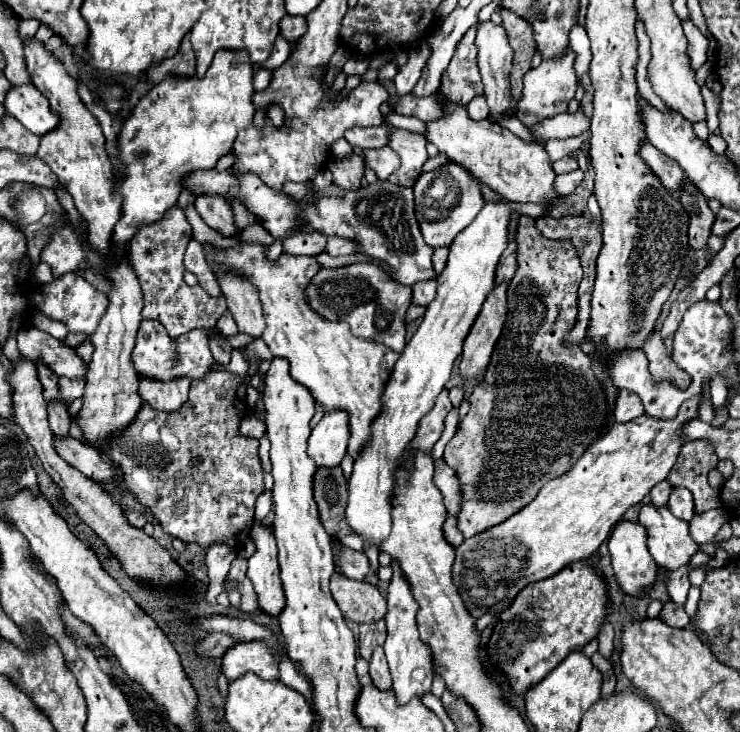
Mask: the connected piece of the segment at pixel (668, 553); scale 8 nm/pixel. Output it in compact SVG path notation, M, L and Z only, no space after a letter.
M645 504L639 514L639 524L647 528L647 548L657 566L677 570L687 566L699 544L689 536L689 524L675 518L669 508Z

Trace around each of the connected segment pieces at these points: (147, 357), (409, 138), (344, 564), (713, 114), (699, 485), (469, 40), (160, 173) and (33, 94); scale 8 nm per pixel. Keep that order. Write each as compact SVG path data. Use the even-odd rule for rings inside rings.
M144 319L139 326L131 357L139 378L151 378L161 382L169 382L173 378L203 380L215 364L209 352L209 336L205 330L191 330L183 334L177 344L173 344L165 332L165 326L157 320L148 319Z
M393 128L391 136L389 136L389 146L399 154L401 164L399 170L403 174L393 174L389 180L397 182L401 186L413 186L417 182L417 178L421 176L423 164L427 162L427 150L425 150L425 136L409 132L409 130L401 130L401 128Z
M341 548L339 566L341 566L341 572L345 572L345 576L351 578L351 580L369 582L373 586L377 586L377 582L379 582L377 570L373 570L369 566L369 560L367 560L365 552L355 552L351 548Z
M706 86L701 88L701 94L704 99L706 107L706 123L708 128L718 128L719 127L719 104L720 97L713 94L713 92Z
M709 440L685 442L677 464L667 476L673 488L687 488L693 494L697 514L723 506L719 490L713 490L707 482L707 474L717 468L717 462L719 458Z
M475 26L469 28L465 38L461 38L461 42L457 44L455 56L443 72L439 86L439 94L443 98L461 106L467 106L475 96L483 96L481 74L477 68L475 30Z
M221 50L213 58L211 68L203 78L191 76L169 76L169 80L161 80L161 84L155 84L131 110L129 118L125 120L121 134L119 134L119 150L121 160L125 162L125 168L121 172L115 172L119 180L117 192L123 196L123 216L115 226L113 232L113 250L121 254L125 250L127 240L133 238L133 232L141 224L151 224L163 218L163 214L177 204L177 198L183 190L181 180L195 172L195 170L209 170L215 168L217 160L233 150L233 142L237 134L253 124L253 72L255 66L249 64L249 52L231 52Z
M33 84L15 86L5 98L5 110L37 136L45 136L59 124L59 116L49 108L49 100Z

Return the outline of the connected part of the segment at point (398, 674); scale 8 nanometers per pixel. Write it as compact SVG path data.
M393 562L393 580L387 592L387 606L389 612L385 616L387 622L387 640L385 640L385 656L389 662L389 670L393 676L393 692L397 696L397 704L407 704L411 698L421 698L423 694L431 692L431 682L433 682L433 664L431 664L431 652L429 648L421 642L419 632L417 632L417 622L415 614L419 610L419 604L415 602L407 580L399 572L399 566Z

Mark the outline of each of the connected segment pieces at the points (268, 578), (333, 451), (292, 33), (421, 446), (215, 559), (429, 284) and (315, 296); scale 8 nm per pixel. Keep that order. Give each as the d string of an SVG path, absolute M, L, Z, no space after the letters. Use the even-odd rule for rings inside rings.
M255 522L251 536L255 538L257 552L249 558L247 578L255 588L259 610L269 616L279 616L281 608L285 606L285 592L281 588L277 546L273 540L273 532L263 524Z
M341 410L329 412L323 420L313 428L309 436L309 456L313 458L315 466L319 468L335 468L341 464L347 440L349 440L349 426L347 414Z
M285 16L279 22L279 28L281 28L281 36L293 42L293 40L299 40L307 32L307 22L303 16Z
M443 390L437 400L435 400L435 406L421 418L419 422L419 430L415 434L415 440L413 440L413 448L415 450L423 450L427 454L431 454L431 448L433 444L439 440L441 432L443 432L443 420L447 416L447 412L453 408L449 396L447 396L447 390Z
M213 544L205 550L205 564L209 570L209 590L207 590L207 602L217 604L217 596L225 590L223 582L229 574L231 562L235 560L235 552L229 552L227 546L223 544Z
M435 280L413 284L413 304L427 308L435 300L435 292L437 292Z
M351 264L321 268L305 288L307 304L325 320L347 322L353 336L381 342L395 352L405 348L405 312L411 304L411 288L393 282L375 264Z

